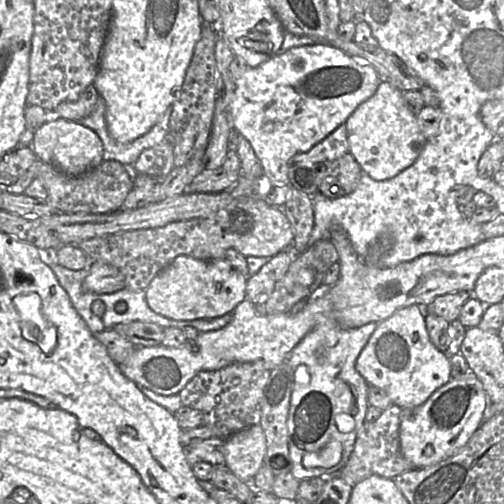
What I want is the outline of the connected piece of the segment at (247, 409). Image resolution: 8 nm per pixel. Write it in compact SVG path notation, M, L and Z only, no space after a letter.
M237 362L215 371L200 371L179 392L183 406L189 406L202 412L204 423L202 426L209 427L213 438L226 439L233 433L259 424L261 417L261 401L263 390L267 384L270 370L262 363Z

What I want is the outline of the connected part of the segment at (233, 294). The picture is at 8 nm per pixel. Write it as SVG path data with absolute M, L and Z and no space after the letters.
M177 256L159 272L145 290L148 306L157 314L173 320L216 318L232 313L246 299L247 277L224 258L199 260Z

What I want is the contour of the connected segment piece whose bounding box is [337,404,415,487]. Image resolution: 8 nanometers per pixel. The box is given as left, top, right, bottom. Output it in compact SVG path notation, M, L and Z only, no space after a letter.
M391 404L382 411L375 421L364 422L349 459L337 474L351 487L372 475L393 479L404 472L415 469L402 455L400 449L399 427L401 411L402 408Z

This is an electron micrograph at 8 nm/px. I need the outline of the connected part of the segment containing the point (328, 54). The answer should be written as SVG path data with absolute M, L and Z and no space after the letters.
M329 44L293 47L257 67L249 67L234 82L234 98L230 103L231 124L250 143L263 171L262 181L272 185L288 185L291 158L308 151L345 123L352 112L376 92L379 84L378 74L369 63L356 61Z

